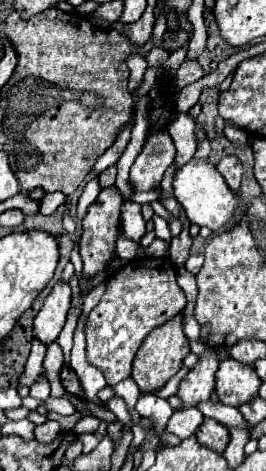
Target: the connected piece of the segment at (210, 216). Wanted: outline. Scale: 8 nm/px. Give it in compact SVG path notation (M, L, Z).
M193 158L183 168L179 168L179 172L173 178L173 190L175 190L177 202L183 204L191 224L207 226L213 232L219 232L241 204L241 196L227 186L223 176L207 160Z

